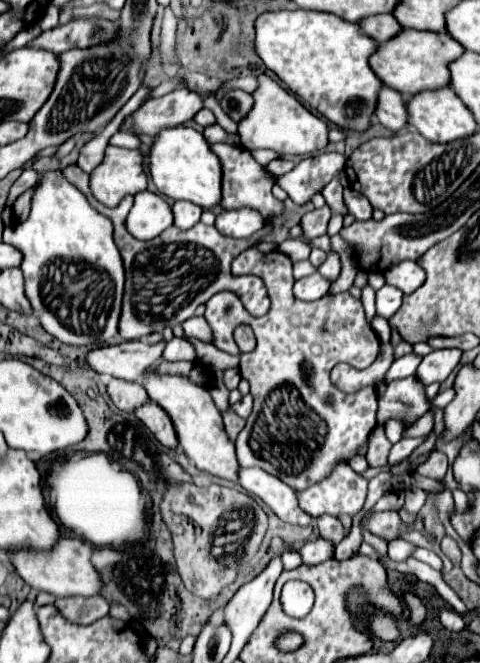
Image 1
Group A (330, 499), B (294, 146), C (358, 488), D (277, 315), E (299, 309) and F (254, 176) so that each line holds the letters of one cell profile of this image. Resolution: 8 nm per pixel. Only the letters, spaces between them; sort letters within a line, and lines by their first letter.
A C
B
D E
F

